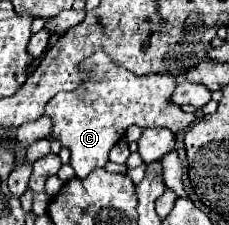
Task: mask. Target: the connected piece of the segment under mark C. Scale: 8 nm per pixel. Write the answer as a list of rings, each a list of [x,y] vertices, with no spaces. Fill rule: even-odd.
[[[103,52],[85,58],[79,68],[87,72],[83,84],[73,92],[57,94],[43,112],[53,122],[47,138],[57,140],[61,146],[69,148],[69,164],[73,166],[77,178],[87,178],[91,170],[105,168],[111,148],[133,124],[141,128],[169,128],[173,134],[177,134],[181,132],[179,124],[183,120],[187,120],[187,124],[191,120],[195,122],[195,114],[185,114],[177,104],[173,104],[171,94],[177,88],[177,82],[173,76],[169,76],[169,72],[137,76],[117,66],[111,56]]]

